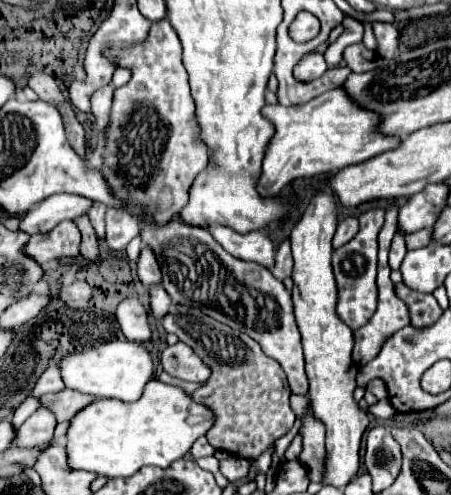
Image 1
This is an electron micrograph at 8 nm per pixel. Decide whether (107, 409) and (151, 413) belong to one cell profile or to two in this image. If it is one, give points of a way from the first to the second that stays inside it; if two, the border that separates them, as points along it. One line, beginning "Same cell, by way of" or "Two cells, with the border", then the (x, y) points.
Same cell, by way of (129, 418)

